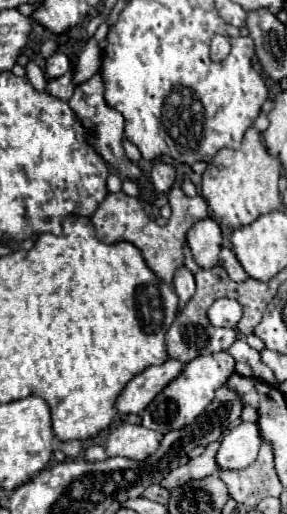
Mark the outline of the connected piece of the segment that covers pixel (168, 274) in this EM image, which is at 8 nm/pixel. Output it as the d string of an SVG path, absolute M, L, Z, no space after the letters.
M172 187L168 193L168 203L172 207L172 215L168 225L158 225L143 209L137 197L126 195L124 191L118 193L108 193L106 199L100 203L96 213L92 215L92 223L96 229L96 235L102 243L116 243L116 241L130 241L138 249L148 249L148 267L166 283L172 283L174 271L184 263L182 255L182 243L186 239L186 231L190 229L192 223L204 219L208 215L208 205L206 201L196 195L188 197L180 187Z

